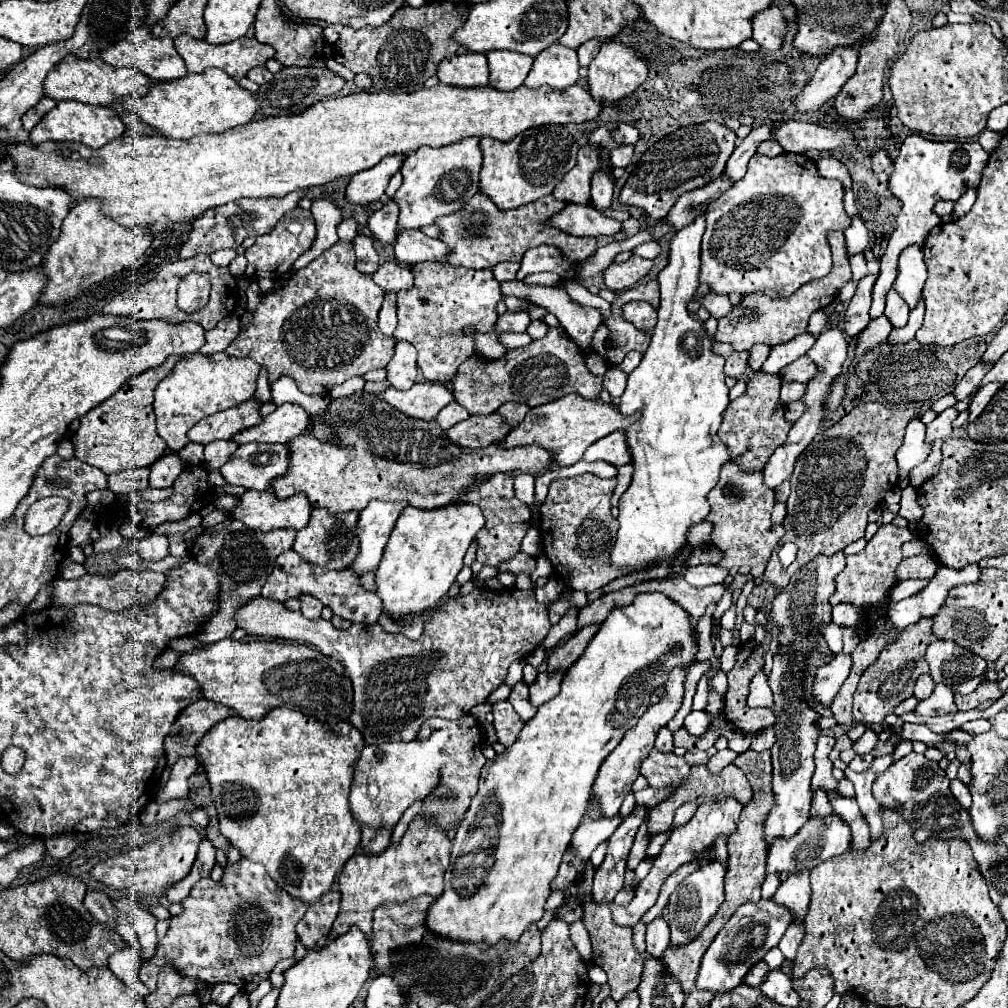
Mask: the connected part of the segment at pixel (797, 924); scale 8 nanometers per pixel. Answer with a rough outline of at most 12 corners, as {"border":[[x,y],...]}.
{"border":[[793,921],[779,941],[787,961],[795,959],[805,927]]}

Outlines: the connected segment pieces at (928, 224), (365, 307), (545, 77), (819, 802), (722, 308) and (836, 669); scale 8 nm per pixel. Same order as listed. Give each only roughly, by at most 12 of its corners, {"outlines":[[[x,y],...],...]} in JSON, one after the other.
{"outlines":[[[903,141],[889,177],[903,203],[869,311],[883,315],[899,253],[941,223],[931,211],[977,189],[977,141]],[[337,241],[225,353],[327,395],[385,367],[385,291]],[[553,43],[523,85],[567,89],[579,79],[577,51]],[[817,791],[811,803],[813,817],[833,813],[825,791]],[[713,291],[703,297],[703,305],[713,317],[725,317],[731,309],[727,295]],[[839,653],[815,673],[813,699],[831,707],[851,673],[851,655]]]}

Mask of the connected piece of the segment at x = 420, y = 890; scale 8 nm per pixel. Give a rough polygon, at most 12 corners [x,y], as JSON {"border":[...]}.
{"border":[[417,815],[379,855],[339,875],[331,939],[353,925],[371,939],[385,901],[439,897],[451,841]]}

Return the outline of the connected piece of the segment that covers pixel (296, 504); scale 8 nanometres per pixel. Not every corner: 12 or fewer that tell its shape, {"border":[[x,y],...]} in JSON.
{"border":[[245,491],[231,517],[255,531],[303,529],[311,503],[297,493]]}

